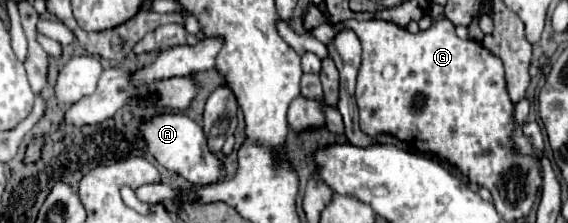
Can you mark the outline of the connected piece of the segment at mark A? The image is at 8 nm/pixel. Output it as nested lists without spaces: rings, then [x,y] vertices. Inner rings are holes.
[[[157,113],[143,121],[143,141],[149,153],[169,171],[179,173],[195,185],[209,185],[221,179],[221,159],[207,147],[207,139],[193,119],[185,113]]]

